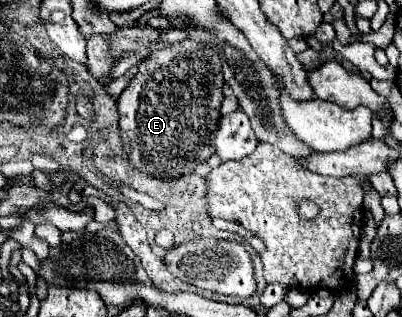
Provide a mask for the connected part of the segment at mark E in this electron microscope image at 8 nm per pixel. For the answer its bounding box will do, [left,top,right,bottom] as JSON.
[117,40,223,180]

